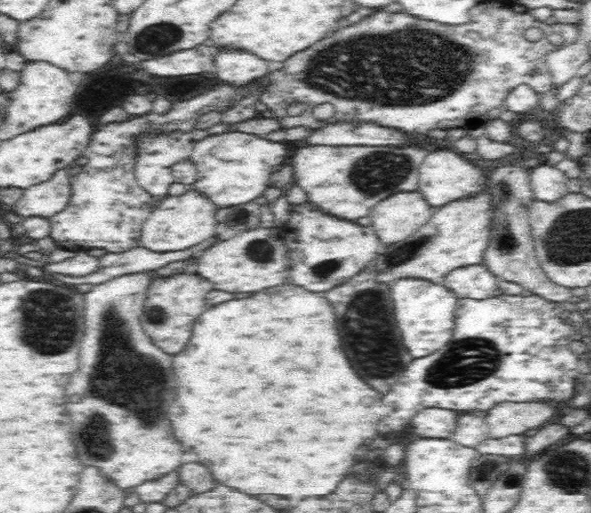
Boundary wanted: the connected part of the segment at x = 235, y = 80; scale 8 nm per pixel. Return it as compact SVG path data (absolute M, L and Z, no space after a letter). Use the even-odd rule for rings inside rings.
M216 50L214 60L218 80L235 88L256 84L284 68L284 63L268 62L242 50Z

